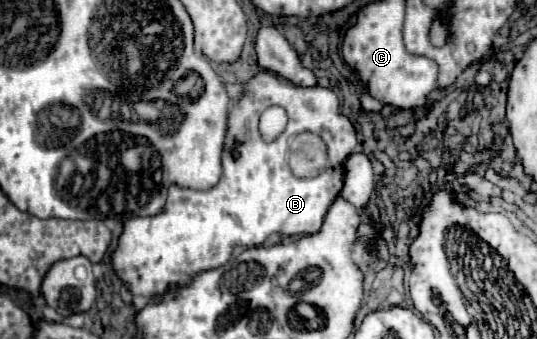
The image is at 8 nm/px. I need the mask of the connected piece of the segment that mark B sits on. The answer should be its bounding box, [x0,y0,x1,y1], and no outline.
[113,71,357,299]

